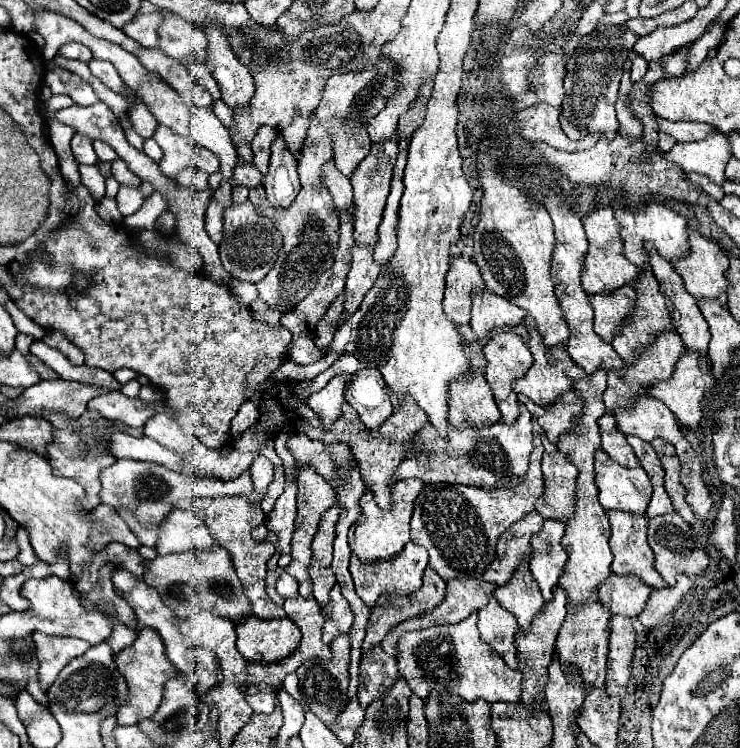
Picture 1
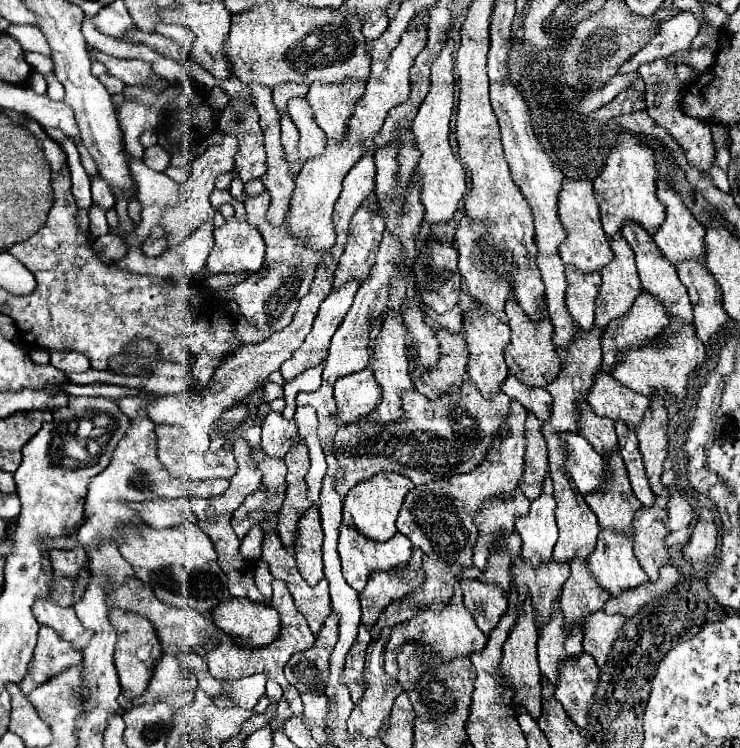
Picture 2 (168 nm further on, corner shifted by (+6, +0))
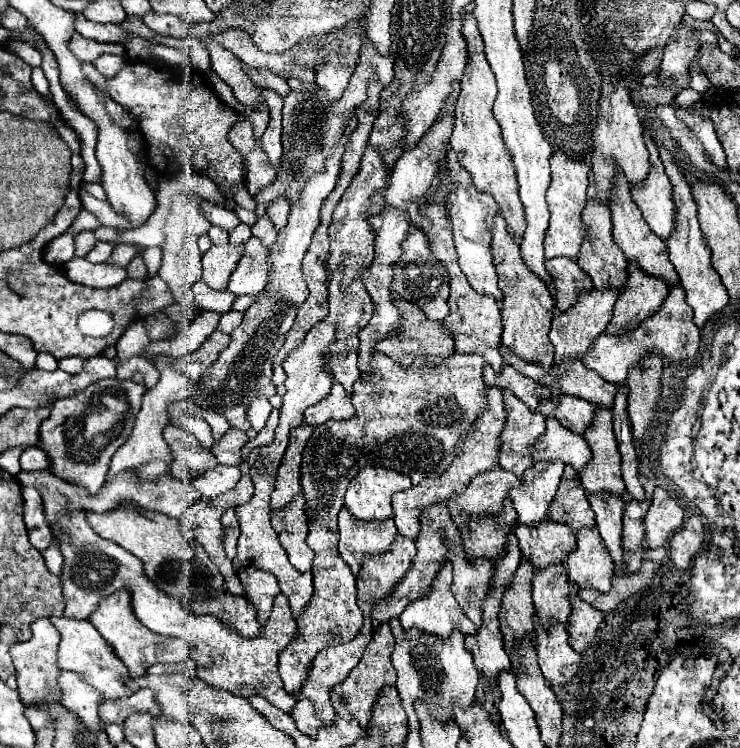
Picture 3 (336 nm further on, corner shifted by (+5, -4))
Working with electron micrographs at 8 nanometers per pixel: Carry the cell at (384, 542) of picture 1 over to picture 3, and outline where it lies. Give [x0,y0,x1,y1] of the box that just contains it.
[344,466,410,520]

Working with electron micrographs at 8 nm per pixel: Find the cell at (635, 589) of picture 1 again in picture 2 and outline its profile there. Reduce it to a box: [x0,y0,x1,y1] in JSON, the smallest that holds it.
[587,530,649,596]

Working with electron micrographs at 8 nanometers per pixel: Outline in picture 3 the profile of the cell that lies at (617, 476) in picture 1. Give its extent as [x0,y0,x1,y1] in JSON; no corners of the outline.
[532,418,592,470]

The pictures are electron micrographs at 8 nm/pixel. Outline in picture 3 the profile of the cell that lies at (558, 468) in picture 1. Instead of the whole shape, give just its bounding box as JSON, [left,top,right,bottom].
[498,392,544,478]

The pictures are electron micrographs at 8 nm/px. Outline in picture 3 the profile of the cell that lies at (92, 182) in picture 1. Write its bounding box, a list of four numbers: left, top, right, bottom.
[74,232,96,256]

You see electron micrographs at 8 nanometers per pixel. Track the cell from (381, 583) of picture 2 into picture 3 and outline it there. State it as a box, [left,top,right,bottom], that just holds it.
[356,534,414,616]

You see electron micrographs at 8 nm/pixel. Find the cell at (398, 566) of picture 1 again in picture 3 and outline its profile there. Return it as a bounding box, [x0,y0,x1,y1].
[338,508,398,576]

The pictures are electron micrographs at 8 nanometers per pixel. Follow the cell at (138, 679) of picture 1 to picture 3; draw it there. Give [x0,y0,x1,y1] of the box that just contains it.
[88,592,188,678]

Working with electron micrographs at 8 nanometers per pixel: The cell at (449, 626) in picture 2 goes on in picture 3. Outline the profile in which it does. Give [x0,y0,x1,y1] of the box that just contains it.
[400,560,476,636]

